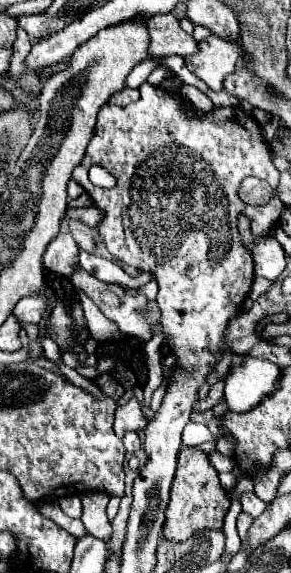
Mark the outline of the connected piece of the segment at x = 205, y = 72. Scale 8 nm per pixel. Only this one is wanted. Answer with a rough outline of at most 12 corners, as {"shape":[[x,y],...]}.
{"shape":[[212,34],[186,58],[213,91],[234,72],[240,46]]}

